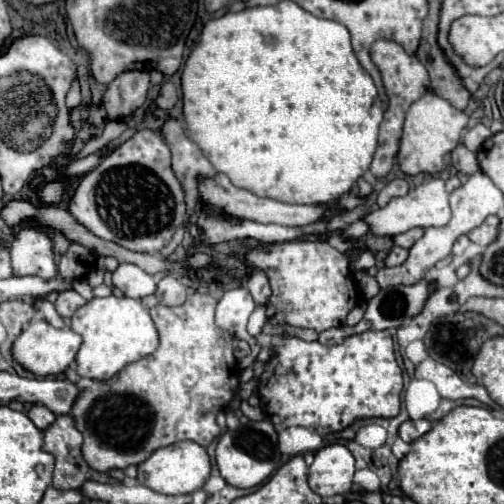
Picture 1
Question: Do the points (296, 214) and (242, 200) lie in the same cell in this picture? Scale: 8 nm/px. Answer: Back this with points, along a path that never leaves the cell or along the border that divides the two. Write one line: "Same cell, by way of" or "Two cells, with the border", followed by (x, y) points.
Same cell, by way of (266, 210)

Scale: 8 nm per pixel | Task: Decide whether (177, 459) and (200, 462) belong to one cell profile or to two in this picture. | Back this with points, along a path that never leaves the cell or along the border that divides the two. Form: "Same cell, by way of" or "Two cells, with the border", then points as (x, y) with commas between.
Same cell, by way of (188, 461)

